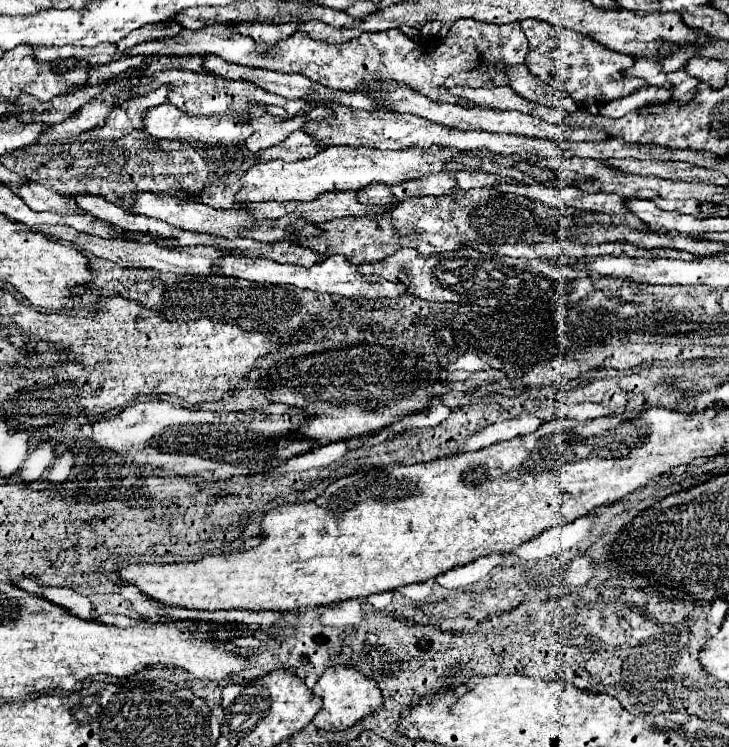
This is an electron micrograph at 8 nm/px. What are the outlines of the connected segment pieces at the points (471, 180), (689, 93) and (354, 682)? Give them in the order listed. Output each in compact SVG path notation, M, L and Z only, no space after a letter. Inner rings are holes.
M456 171L454 173L454 179L456 179L456 189L460 191L468 191L468 189L474 189L474 187L492 187L494 183L512 183L512 179L504 179L504 177L498 177L498 175L490 175L490 173L476 173L476 171Z
M684 67L674 71L674 73L668 73L668 79L674 83L674 89L672 89L672 101L688 101L688 99L694 99L696 95L696 89L700 85L700 79L696 77L690 77ZM684 79L684 81L682 81Z
M342 665L328 667L324 671L324 675L316 681L312 691L316 695L320 695L324 701L322 709L316 713L312 723L316 725L316 729L324 729L324 731L344 731L344 727L354 725L356 721L360 721L370 711L376 711L378 707L382 707L382 695L380 695L378 683L364 677L353 667Z

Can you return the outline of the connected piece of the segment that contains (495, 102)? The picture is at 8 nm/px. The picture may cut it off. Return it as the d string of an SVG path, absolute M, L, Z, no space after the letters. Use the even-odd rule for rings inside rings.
M509 85L493 88L452 87L452 95L474 103L476 107L488 109L518 109L522 113L532 115L532 103L518 97ZM522 103L522 105L520 105Z

